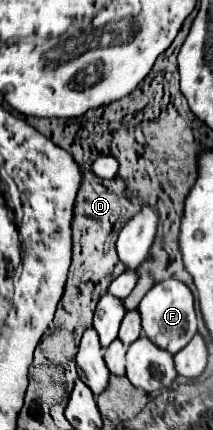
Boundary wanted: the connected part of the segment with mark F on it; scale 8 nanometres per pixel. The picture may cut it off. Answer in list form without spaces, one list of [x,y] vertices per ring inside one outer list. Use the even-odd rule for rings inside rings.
[[[177,279],[157,283],[141,299],[139,315],[141,315],[143,337],[153,341],[157,347],[169,351],[171,355],[181,351],[197,333],[197,315],[195,315],[195,307],[193,307],[193,295],[191,295],[189,287]]]

